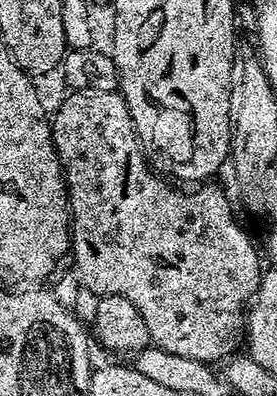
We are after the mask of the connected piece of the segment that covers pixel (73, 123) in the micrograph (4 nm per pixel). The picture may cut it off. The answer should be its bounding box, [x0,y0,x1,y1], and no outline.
[50,91,261,363]

